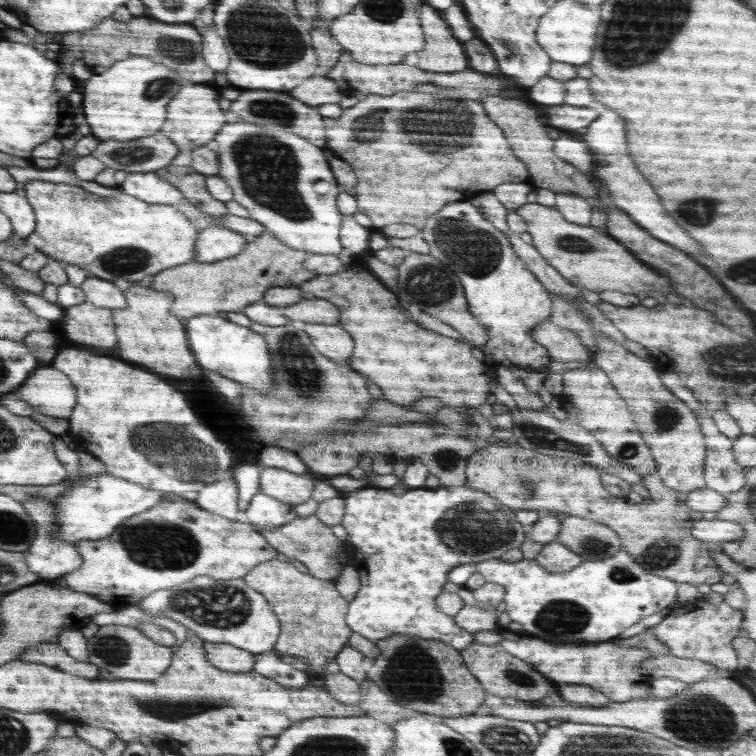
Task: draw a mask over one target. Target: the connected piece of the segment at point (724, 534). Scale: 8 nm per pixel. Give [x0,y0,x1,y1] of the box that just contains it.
[691,518,744,544]

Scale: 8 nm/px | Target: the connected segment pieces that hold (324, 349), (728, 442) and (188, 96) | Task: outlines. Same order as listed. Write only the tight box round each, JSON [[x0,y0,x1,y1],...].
[[304,323,354,363],[692,409,745,492],[160,83,226,152]]

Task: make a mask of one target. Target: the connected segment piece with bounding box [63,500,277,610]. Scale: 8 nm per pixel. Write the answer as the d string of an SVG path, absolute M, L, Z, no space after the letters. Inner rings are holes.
M165 501L158 506L125 520L102 540L85 540L75 544L82 557L80 568L66 573L64 582L75 592L82 592L104 603L111 602L116 610L126 605L136 605L139 600L162 589L172 589L181 584L195 583L197 579L242 579L257 564L276 558L276 550L259 533L253 524L240 520L228 520L224 516L208 512L191 501Z

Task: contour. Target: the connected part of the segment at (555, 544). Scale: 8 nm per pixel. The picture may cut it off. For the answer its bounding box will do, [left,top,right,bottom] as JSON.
[535,539,583,572]

